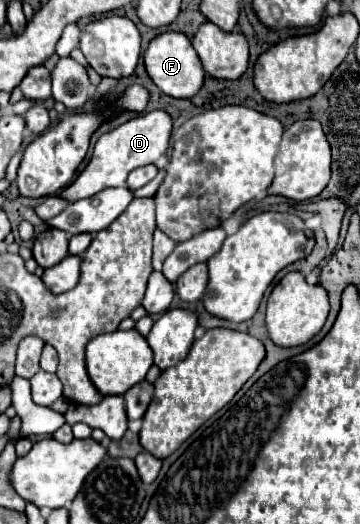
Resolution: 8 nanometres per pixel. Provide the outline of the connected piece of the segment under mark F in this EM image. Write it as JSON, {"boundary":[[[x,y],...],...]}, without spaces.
{"boundary":[[[180,32],[158,34],[150,42],[150,46],[144,54],[144,64],[146,64],[150,78],[156,82],[156,86],[172,98],[196,96],[200,92],[200,88],[204,86],[204,80],[206,80],[206,72],[202,70],[202,62],[198,62],[198,54],[192,48],[192,42]]]}

